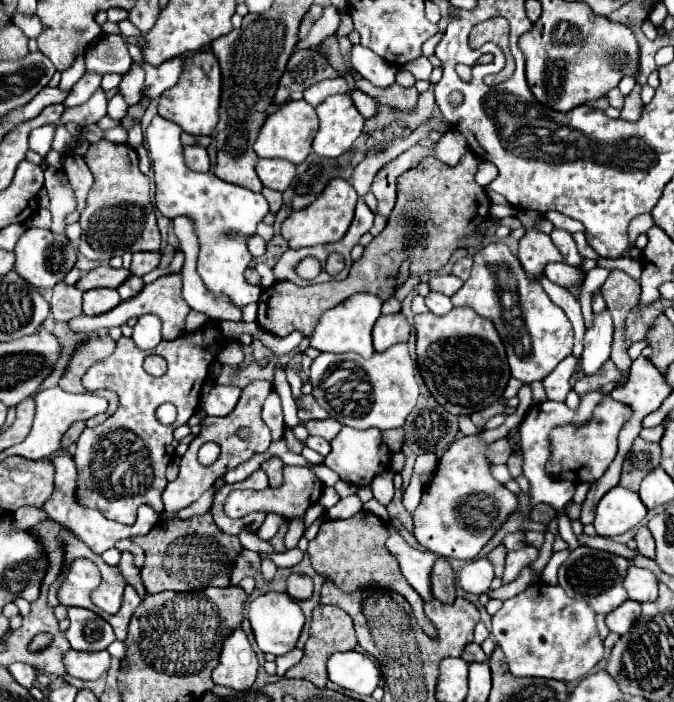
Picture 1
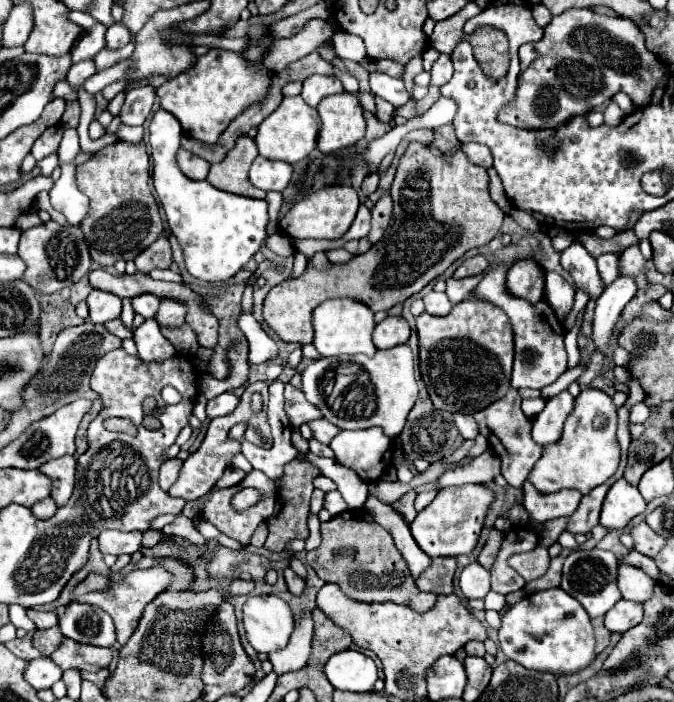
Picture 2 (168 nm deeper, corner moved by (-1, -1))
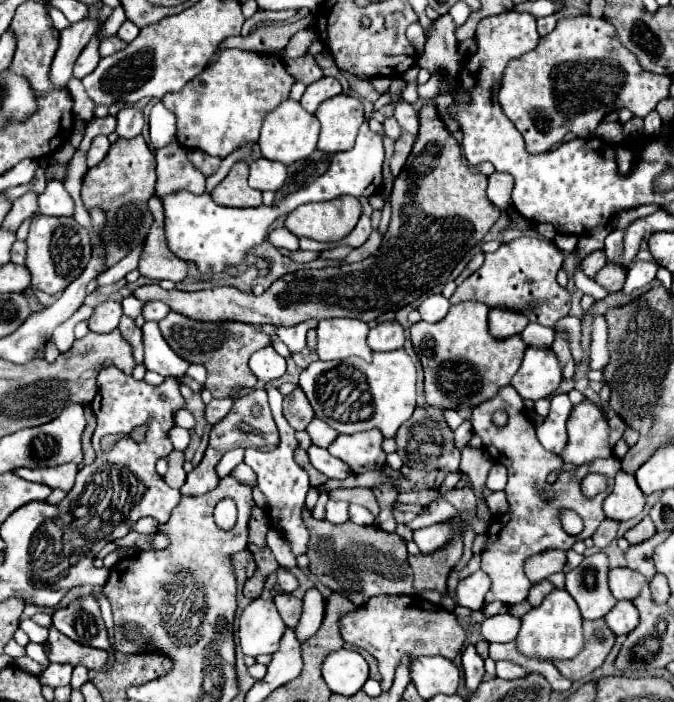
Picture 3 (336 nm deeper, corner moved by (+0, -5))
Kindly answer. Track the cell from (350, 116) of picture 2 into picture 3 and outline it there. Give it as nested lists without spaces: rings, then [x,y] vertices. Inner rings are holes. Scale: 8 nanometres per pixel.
[[[339,94],[325,100],[317,108],[315,116],[321,122],[317,148],[327,154],[349,150],[355,144],[357,130],[365,120],[363,102],[351,94]]]

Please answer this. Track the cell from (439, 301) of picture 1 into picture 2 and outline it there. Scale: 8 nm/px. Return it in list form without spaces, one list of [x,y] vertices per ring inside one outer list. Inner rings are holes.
[[[428,292],[422,300],[426,304],[426,312],[428,314],[446,316],[452,310],[452,304],[450,304],[450,300],[448,300],[448,296],[444,292]]]

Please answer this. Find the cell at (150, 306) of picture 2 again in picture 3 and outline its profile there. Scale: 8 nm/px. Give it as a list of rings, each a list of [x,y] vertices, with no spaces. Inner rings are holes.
[[[147,302],[143,308],[145,320],[155,320],[155,322],[163,320],[169,312],[171,312],[171,308],[165,302]]]

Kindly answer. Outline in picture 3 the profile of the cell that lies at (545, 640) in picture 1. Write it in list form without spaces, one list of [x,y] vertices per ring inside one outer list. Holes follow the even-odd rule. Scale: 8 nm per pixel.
[[[553,590],[539,608],[533,608],[521,618],[521,630],[517,634],[517,648],[525,656],[537,656],[543,660],[567,660],[575,658],[583,648],[583,618],[579,616],[579,608],[575,608],[575,600],[567,590]]]

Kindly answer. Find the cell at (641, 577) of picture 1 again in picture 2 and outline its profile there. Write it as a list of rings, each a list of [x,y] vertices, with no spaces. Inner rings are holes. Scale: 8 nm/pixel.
[[[620,564],[620,568],[618,568],[618,588],[620,588],[624,600],[632,600],[632,602],[650,600],[652,592],[654,592],[654,584],[656,582],[648,574],[644,574],[640,568]]]

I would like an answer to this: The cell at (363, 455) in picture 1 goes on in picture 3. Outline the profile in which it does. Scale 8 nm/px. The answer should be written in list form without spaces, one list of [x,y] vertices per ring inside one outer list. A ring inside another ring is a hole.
[[[367,430],[359,434],[339,434],[329,452],[341,458],[355,474],[369,470],[381,470],[385,466],[385,452],[381,448],[383,434],[379,430]]]

